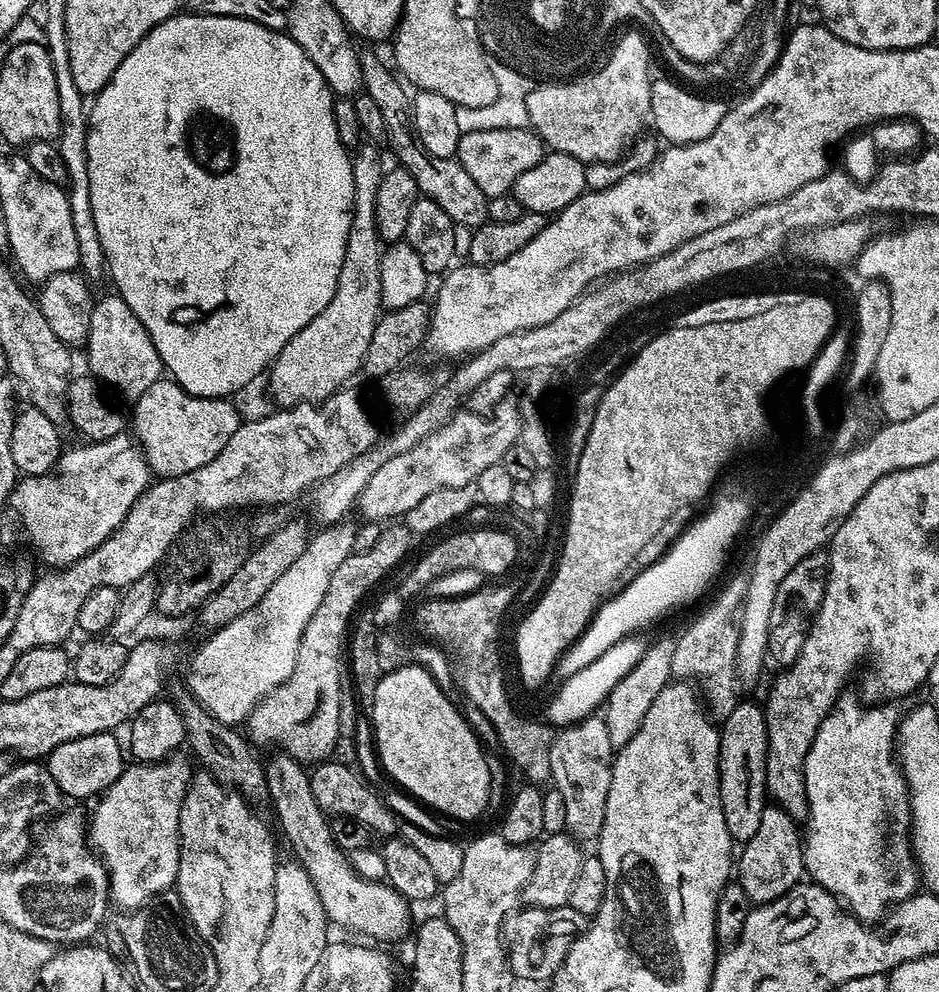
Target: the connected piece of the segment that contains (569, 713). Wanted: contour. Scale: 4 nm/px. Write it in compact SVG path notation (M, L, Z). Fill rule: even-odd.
M633 634L620 639L614 646L610 646L609 650L603 651L601 657L590 662L585 669L578 670L577 674L572 674L570 678L564 680L558 686L560 688L556 696L546 708L545 719L553 727L561 728L576 724L585 717L593 715L607 700L610 690L644 657L648 642L642 637L643 635Z

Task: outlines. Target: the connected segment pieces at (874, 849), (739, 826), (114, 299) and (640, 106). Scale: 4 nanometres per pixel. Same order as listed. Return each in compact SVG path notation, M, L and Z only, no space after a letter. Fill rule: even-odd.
M841 695L830 709L828 717L818 726L814 742L806 754L804 789L808 799L808 815L804 867L807 875L843 902L857 920L872 922L868 920L882 919L884 911L886 916L893 906L917 895L922 877L910 839L912 801L908 795L908 783L898 763L901 709L888 704L892 702L877 703L880 704L877 708L863 708L848 695Z
M741 699L720 728L720 801L726 830L733 841L754 838L766 807L766 762L768 761L768 723L764 708L752 700Z
M119 294L111 295L104 296L101 300L99 297L92 305L90 330L86 341L87 371L109 389L117 388L122 395L129 396L129 401L135 402L139 396L146 394L146 390L150 390L150 386L154 386L154 382L162 379L165 367L138 314L134 314L134 310L126 306Z
M628 36L620 44L619 51L613 52L611 64L604 67L604 72L600 72L595 79L584 80L584 83L571 87L548 87L533 92L531 100L528 100L533 119L536 120L536 124L531 127L532 131L549 149L570 154L585 164L611 164L613 160L619 160L632 147L637 136L641 135L643 128L640 127L646 124L652 111L650 90L653 77L648 76L648 52L650 44L647 39Z

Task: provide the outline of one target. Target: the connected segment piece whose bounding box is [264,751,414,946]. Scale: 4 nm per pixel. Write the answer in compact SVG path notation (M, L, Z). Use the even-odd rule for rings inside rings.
M277 751L275 753L276 757L273 758L272 761L267 761L267 763L264 764L264 784L266 787L266 794L268 798L272 798L272 808L274 811L276 811L276 820L275 823L278 825L280 823L280 828L282 831L284 831L284 836L286 839L288 839L288 844L290 847L293 848L296 853L294 853L295 859L303 865L304 869L310 874L310 878L314 882L315 889L318 890L318 896L320 898L320 901L322 902L322 906L326 910L326 914L328 915L329 921L333 925L341 924L342 927L348 928L352 927L354 931L361 932L364 937L367 938L369 941L372 942L379 942L381 945L388 946L386 944L392 944L395 942L395 940L400 940L403 938L404 935L411 933L414 928L414 923L412 924L412 912L410 909L409 901L405 900L404 896L396 891L393 890L391 884L387 882L381 882L379 880L364 880L361 878L360 875L356 873L354 869L352 869L352 864L350 861L348 861L347 855L341 849L337 848L333 839L332 839L332 830L330 827L330 820L329 817L323 812L323 810L320 809L318 806L318 802L314 798L314 790L312 789L312 782L309 776L309 773L306 771L305 765L301 764L299 760L294 759L293 756L289 756L287 752Z

